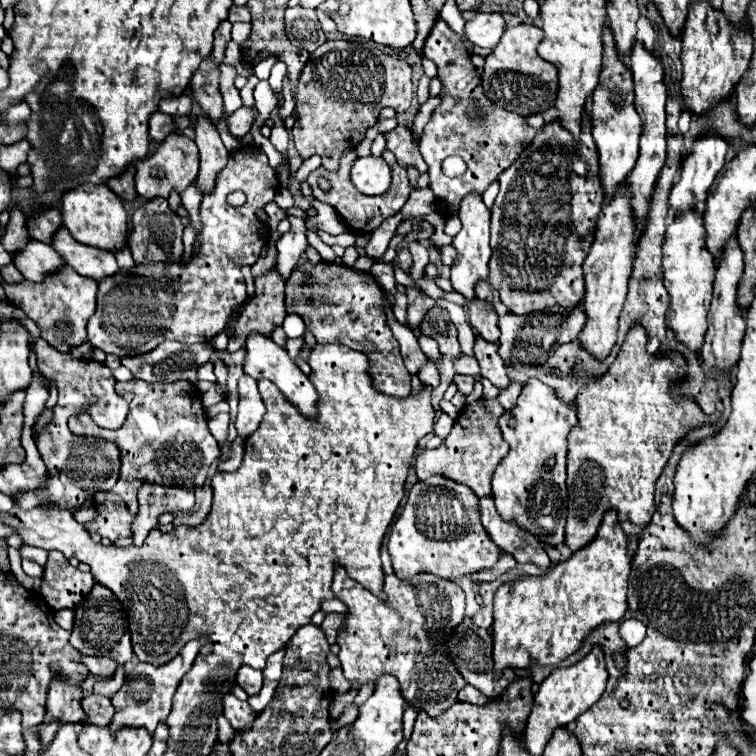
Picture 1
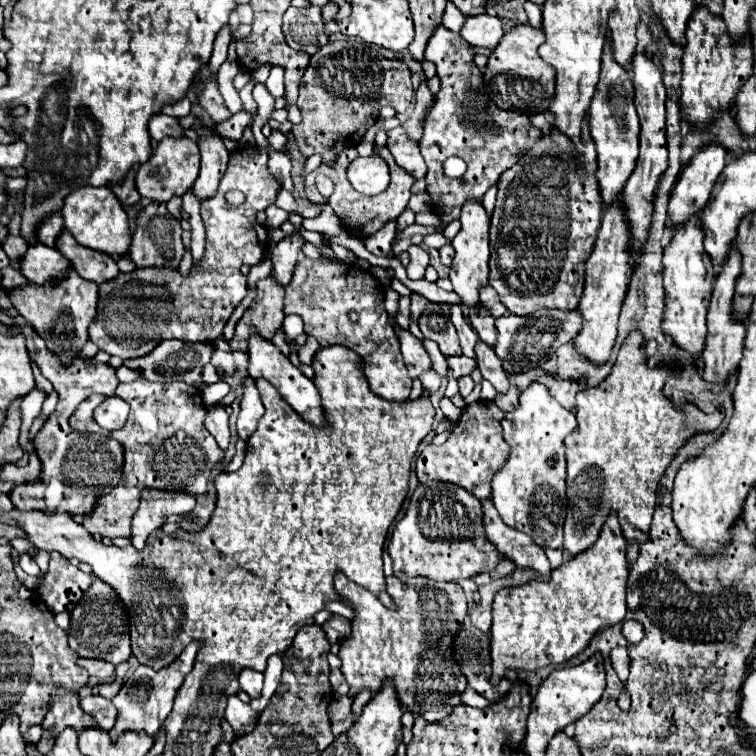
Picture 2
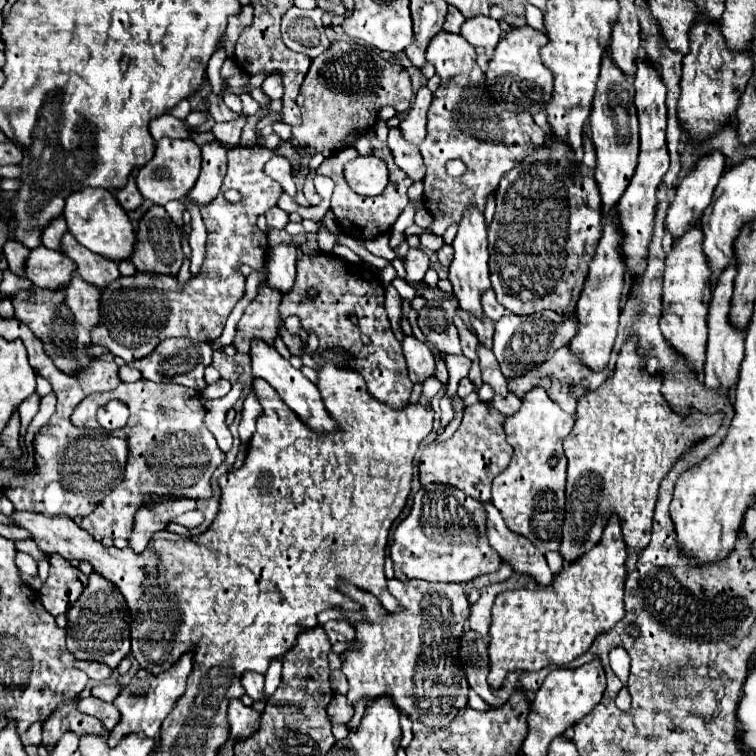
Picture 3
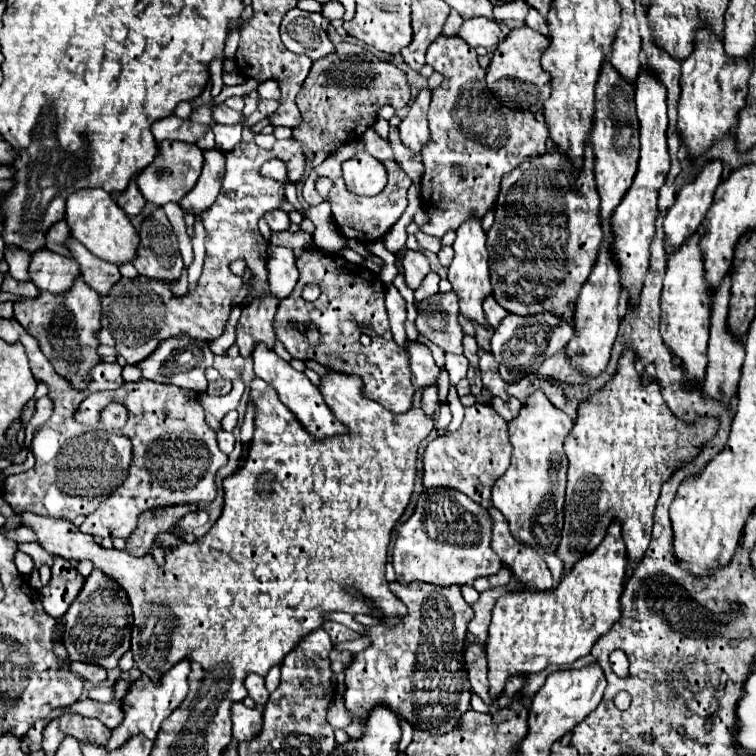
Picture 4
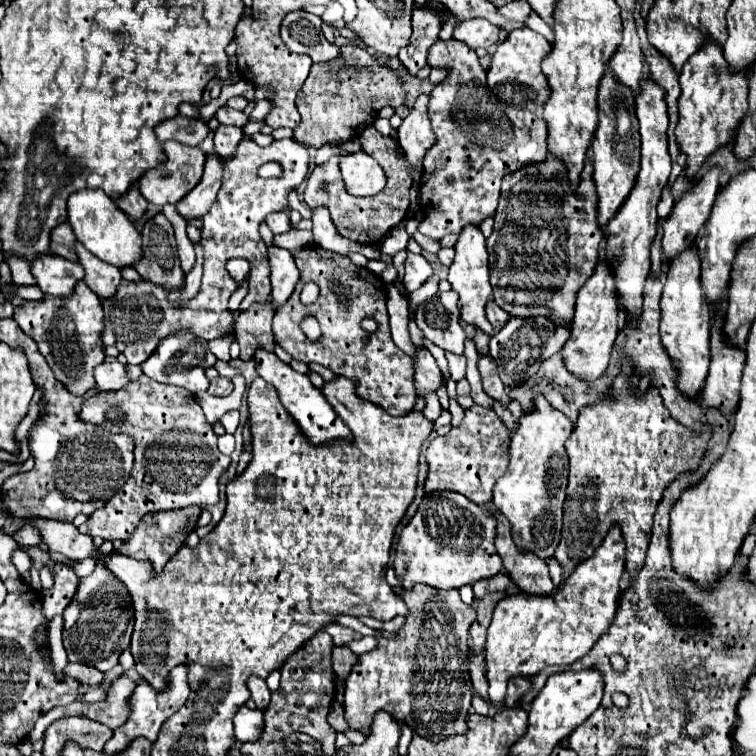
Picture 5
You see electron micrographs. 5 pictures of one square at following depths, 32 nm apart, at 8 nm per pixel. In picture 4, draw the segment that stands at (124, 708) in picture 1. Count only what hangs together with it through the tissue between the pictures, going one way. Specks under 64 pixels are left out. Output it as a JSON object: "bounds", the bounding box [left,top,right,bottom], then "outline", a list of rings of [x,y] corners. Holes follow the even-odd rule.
{"bounds":[106,660,190,750],"outline":[[[182,660],[178,662],[176,666],[170,668],[168,674],[164,674],[160,678],[160,686],[154,686],[154,682],[148,678],[148,676],[140,676],[138,680],[132,682],[132,688],[128,690],[126,698],[124,698],[124,722],[120,724],[120,728],[114,728],[112,730],[112,736],[110,740],[106,742],[106,748],[108,750],[116,750],[120,748],[122,744],[126,744],[126,740],[130,740],[130,736],[136,736],[136,734],[144,734],[146,738],[150,740],[156,740],[158,736],[158,730],[160,730],[160,724],[184,702],[184,698],[188,696],[188,672],[190,672],[190,664],[188,660]]]}

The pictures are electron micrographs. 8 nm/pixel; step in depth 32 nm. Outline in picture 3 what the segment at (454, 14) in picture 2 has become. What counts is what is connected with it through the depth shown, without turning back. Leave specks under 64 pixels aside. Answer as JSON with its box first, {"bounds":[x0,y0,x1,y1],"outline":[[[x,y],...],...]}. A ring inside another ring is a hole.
{"bounds":[444,6,464,34],"outline":[[[450,6],[450,12],[448,12],[446,22],[444,22],[444,30],[450,32],[450,34],[458,34],[458,30],[460,30],[462,24],[464,24],[464,16],[460,16],[460,12]]]}

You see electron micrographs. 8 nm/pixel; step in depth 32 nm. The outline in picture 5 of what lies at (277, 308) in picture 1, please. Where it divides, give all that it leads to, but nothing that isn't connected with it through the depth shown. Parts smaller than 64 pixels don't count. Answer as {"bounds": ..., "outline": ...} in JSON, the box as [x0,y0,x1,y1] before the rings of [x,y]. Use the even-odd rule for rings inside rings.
{"bounds":[234,304,274,362],"outline":[[[252,304],[248,310],[240,312],[234,324],[234,336],[240,344],[240,358],[248,362],[254,358],[258,348],[274,352],[274,336],[272,336],[272,304]]]}

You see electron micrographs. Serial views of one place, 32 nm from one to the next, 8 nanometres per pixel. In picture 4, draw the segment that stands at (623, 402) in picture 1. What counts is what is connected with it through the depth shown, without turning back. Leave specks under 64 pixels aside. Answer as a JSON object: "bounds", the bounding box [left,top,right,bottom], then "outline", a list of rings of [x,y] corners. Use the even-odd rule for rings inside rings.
{"bounds":[556,352,716,568],"outline":[[[626,352],[616,376],[588,402],[580,404],[576,424],[564,442],[570,466],[564,530],[556,550],[564,568],[572,568],[576,560],[596,548],[614,520],[622,526],[628,560],[640,562],[650,544],[652,516],[664,480],[670,480],[682,464],[692,462],[716,430],[716,418],[698,418],[694,424],[680,422],[664,404],[656,382],[642,386],[636,356]]]}

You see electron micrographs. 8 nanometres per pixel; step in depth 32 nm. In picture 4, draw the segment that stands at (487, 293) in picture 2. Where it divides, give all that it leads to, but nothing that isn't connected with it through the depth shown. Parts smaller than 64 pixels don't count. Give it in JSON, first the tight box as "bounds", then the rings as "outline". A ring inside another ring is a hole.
{"bounds":[484,296,508,328],"outline":[[[488,296],[486,302],[484,302],[484,312],[486,312],[486,320],[490,322],[492,328],[498,328],[500,326],[500,320],[504,320],[504,316],[508,314],[496,300],[494,296]]]}

